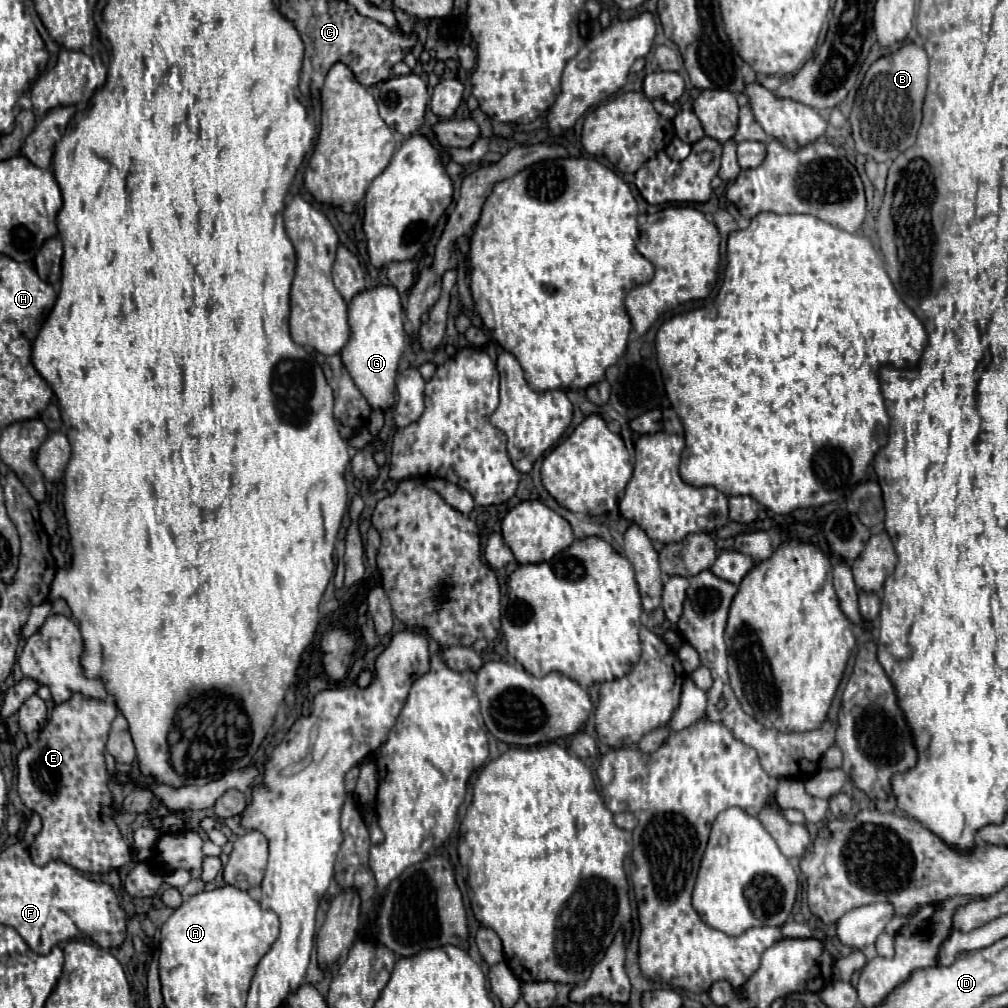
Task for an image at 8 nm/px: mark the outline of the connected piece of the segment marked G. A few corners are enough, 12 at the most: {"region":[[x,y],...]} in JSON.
{"region":[[393,286],[349,302],[343,364],[373,410],[395,406],[407,338]]}

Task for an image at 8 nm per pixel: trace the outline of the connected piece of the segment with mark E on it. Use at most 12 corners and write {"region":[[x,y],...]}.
{"region":[[75,694],[17,756],[29,852],[131,862],[105,766],[115,704]]}

